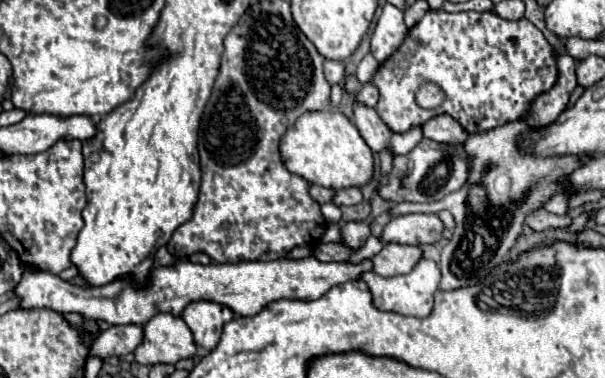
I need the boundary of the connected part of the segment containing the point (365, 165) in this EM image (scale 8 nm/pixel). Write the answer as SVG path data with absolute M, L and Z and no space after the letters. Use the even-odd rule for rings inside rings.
M316 111L304 113L294 127L284 133L280 153L288 171L300 175L312 185L322 185L334 191L346 187L368 185L374 177L374 153L362 139L356 125L342 113Z

